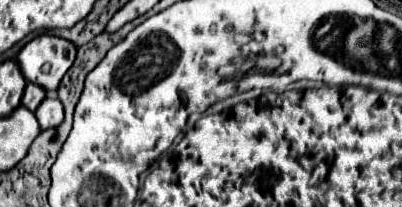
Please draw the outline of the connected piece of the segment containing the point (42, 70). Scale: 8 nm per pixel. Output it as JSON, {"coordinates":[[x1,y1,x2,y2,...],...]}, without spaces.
{"coordinates":[[40,35,18,53,18,67,26,81,46,91,56,91,66,71,72,67,76,47,60,37]]}

